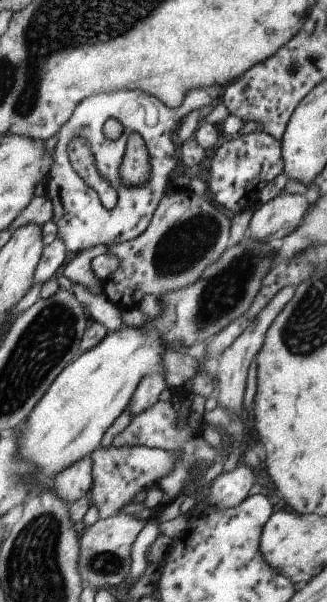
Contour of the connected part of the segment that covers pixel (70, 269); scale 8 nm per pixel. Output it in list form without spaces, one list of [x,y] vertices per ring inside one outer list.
[[[104,247],[90,248],[80,252],[66,265],[63,271],[73,284],[81,285],[97,296],[102,296],[105,293],[104,281],[94,273],[92,261],[101,253],[104,253]]]

